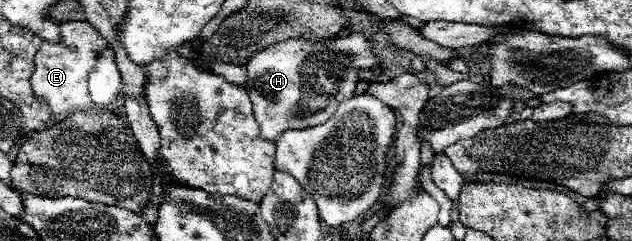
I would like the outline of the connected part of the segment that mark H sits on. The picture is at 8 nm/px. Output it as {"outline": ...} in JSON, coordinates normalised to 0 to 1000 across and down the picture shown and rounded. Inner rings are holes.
{"outline":[[[549,141],[524,166],[502,166],[502,183],[489,183],[489,166],[454,166],[451,183],[432,183],[432,199],[419,199],[410,224],[400,224],[391,266],[391,382],[400,423],[403,490],[413,523],[413,564],[422,581],[438,581],[451,539],[476,539],[489,523],[511,515],[521,481],[530,473],[540,415],[549,415],[562,390],[562,349],[568,340],[571,290],[590,290],[600,266],[600,232],[590,207],[587,166],[578,141]]]}

